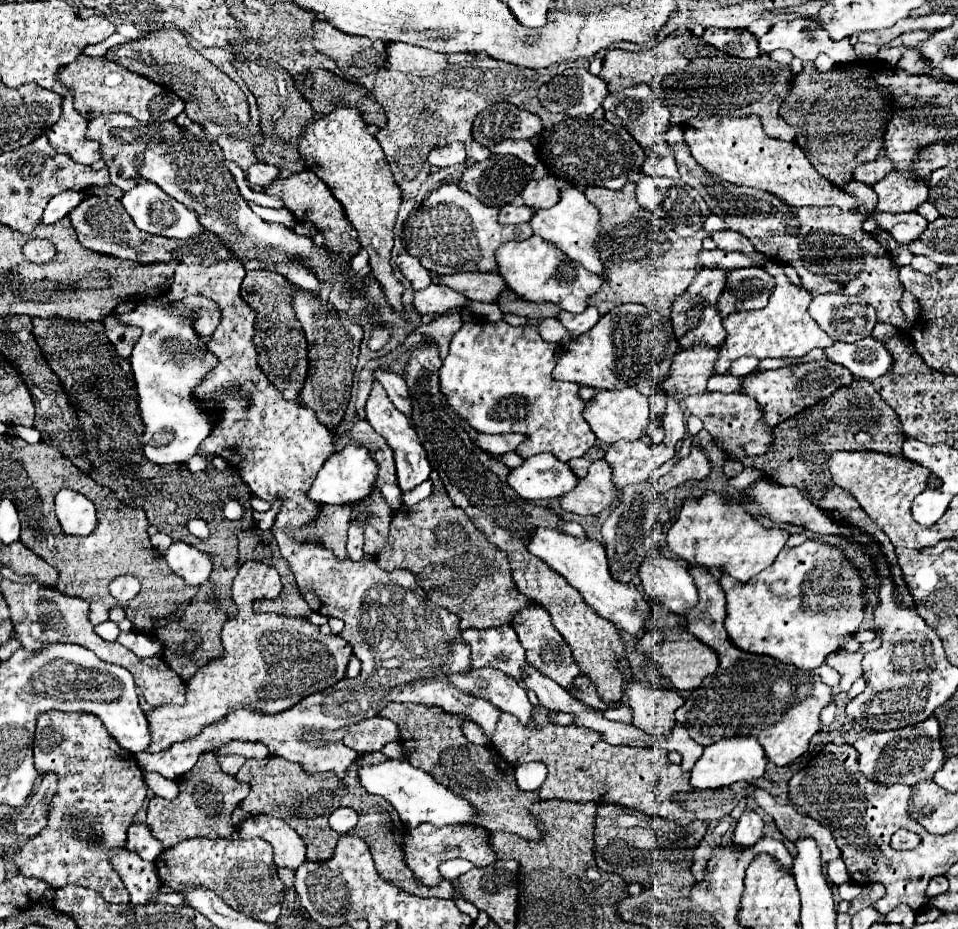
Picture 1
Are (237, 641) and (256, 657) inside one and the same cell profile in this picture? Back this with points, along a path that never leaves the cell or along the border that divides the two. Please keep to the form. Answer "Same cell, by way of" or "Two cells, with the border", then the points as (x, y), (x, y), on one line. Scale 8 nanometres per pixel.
Same cell, by way of (247, 647)

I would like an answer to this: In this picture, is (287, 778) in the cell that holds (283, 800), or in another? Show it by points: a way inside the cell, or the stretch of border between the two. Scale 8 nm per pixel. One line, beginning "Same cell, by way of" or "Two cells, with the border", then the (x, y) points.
Same cell, by way of (279, 788)

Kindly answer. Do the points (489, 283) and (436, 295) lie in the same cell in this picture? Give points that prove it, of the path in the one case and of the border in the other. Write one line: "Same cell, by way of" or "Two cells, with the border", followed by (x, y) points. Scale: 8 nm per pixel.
Two cells, with the border (432, 283), (441, 286), (447, 286), (448, 289), (454, 290), (456, 293), (459, 294), (463, 294), (463, 296), (465, 298), (468, 298), (470, 301)

